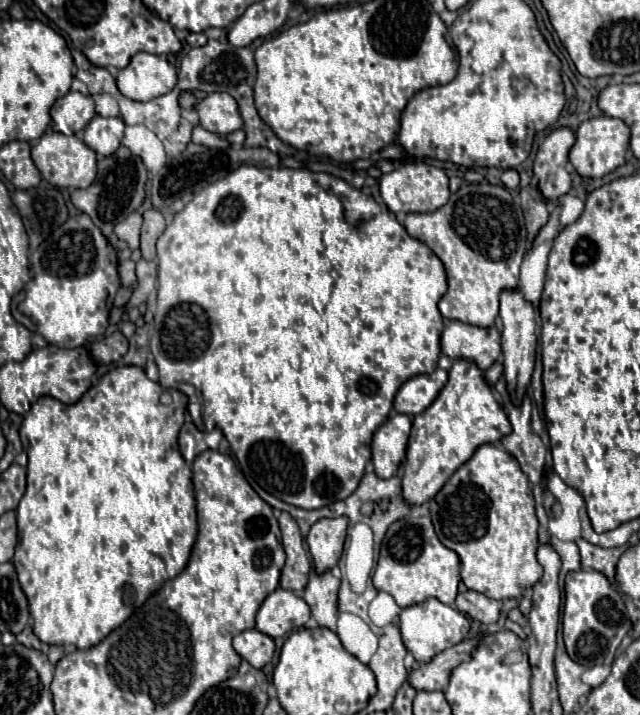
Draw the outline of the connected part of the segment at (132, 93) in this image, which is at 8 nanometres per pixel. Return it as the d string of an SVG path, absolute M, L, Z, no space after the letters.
M141 52L119 70L115 80L123 96L137 102L149 102L175 88L177 72L165 58Z

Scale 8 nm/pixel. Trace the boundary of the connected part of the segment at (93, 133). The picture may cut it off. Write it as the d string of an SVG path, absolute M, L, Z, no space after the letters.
M97 114L87 124L87 128L83 132L83 140L97 154L111 156L123 140L123 130L125 130L125 122L121 118L103 118Z

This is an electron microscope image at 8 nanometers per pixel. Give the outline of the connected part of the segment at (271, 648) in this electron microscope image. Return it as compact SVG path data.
M257 628L245 630L233 638L233 648L241 658L245 658L251 666L263 668L267 662L271 662L275 652L275 642L271 636L259 632Z

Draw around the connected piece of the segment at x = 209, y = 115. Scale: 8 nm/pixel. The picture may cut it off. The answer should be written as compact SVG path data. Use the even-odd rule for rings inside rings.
M213 92L195 104L199 124L215 134L229 134L243 128L243 120L233 96L225 92Z

